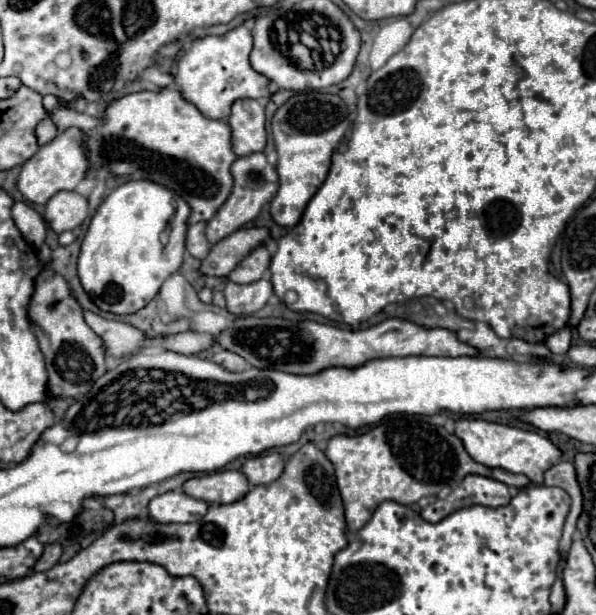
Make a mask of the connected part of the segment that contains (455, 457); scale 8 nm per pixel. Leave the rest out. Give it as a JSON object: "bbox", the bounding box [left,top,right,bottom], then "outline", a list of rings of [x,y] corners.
{"bbox":[325,416,529,534],"outline":[[[409,416],[387,418],[383,424],[377,424],[361,436],[335,436],[329,440],[325,456],[335,466],[337,488],[345,504],[347,530],[351,534],[367,524],[381,502],[395,500],[409,506],[423,496],[445,498],[467,474],[489,476],[515,488],[529,484],[529,478],[523,474],[511,474],[501,468],[489,468],[475,462],[463,448],[463,442],[455,434],[449,434],[443,426],[433,426]]]}

